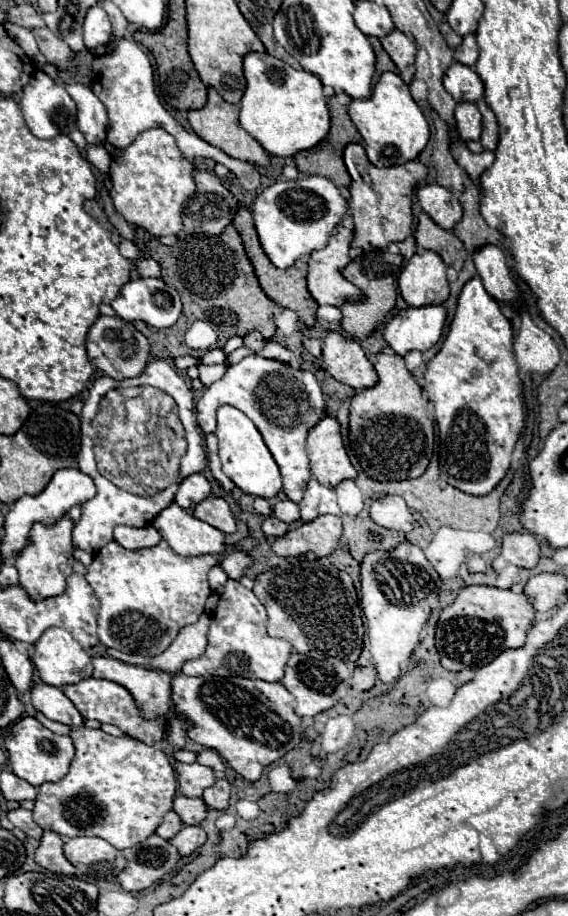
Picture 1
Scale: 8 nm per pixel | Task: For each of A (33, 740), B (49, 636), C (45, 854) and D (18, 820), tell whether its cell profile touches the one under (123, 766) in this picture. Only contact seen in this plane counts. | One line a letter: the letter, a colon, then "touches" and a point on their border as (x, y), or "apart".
A: touches (68, 767)
B: touches (51, 685)
C: touches (54, 832)
D: touches (36, 822)

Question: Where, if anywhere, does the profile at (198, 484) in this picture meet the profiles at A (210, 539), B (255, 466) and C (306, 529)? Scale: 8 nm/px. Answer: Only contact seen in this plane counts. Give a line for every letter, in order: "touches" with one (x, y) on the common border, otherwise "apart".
A: touches (181, 507)
B: apart
C: apart

